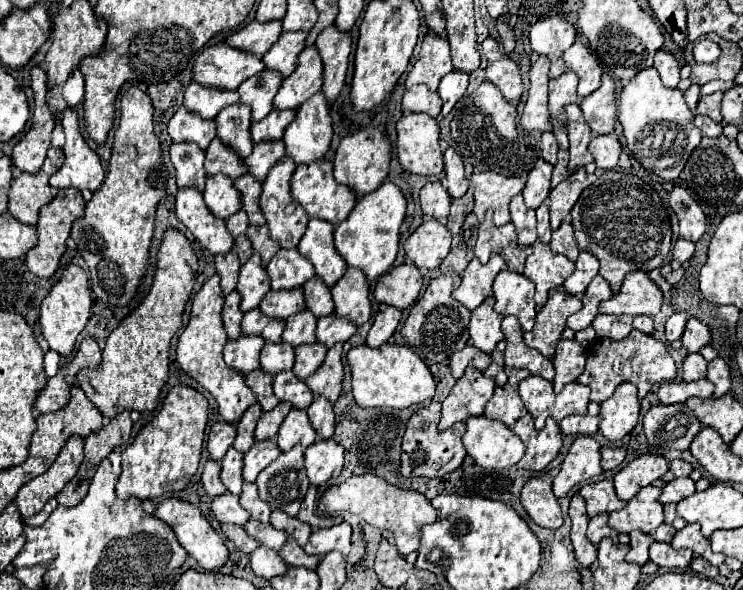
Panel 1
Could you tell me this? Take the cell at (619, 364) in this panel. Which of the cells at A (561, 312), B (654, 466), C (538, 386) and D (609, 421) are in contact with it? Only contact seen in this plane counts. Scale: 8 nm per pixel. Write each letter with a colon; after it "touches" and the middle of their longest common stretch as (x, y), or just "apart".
A: apart
B: apart
C: touches (587, 386)
D: touches (621, 383)

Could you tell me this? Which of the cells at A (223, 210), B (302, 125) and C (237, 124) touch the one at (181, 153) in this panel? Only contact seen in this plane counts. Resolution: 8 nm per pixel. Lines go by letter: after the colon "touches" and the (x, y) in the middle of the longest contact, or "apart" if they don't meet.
A: touches (205, 184)
B: apart
C: apart

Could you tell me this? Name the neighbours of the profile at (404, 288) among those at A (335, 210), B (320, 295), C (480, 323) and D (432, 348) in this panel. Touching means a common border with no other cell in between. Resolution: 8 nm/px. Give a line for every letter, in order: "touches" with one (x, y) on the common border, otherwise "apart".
A: apart
B: apart
C: apart
D: touches (416, 299)

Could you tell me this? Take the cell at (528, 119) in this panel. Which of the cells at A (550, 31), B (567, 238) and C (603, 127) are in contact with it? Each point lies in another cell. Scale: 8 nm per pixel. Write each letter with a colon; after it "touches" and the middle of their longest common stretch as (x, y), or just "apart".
A: touches (549, 64)
B: apart
C: apart

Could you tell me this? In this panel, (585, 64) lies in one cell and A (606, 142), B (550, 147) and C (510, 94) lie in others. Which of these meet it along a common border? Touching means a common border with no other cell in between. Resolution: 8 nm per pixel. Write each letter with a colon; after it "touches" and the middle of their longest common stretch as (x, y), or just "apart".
A: apart
B: apart
C: apart

